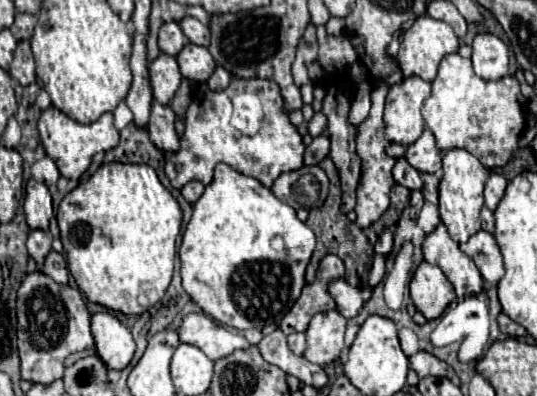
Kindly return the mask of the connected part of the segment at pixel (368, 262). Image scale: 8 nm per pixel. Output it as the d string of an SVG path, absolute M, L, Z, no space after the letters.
M324 159L324 163L320 163L320 167L326 171L326 175L330 177L330 195L328 199L324 201L322 207L316 207L310 211L308 215L308 227L312 227L312 231L316 233L316 249L314 249L314 255L310 259L310 265L308 265L308 273L314 273L318 263L322 261L324 255L328 253L334 253L338 255L344 263L346 263L346 281L350 281L350 285L358 287L360 291L366 291L368 289L368 273L370 273L370 267L372 267L372 257L374 257L374 245L370 243L368 239L368 233L354 225L342 211L340 211L340 175L338 175L338 169L334 167L332 159Z

